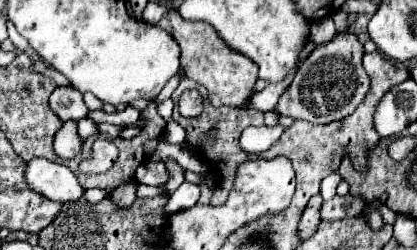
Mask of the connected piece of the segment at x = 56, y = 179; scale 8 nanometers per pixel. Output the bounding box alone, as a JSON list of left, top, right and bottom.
[24,157,84,203]

